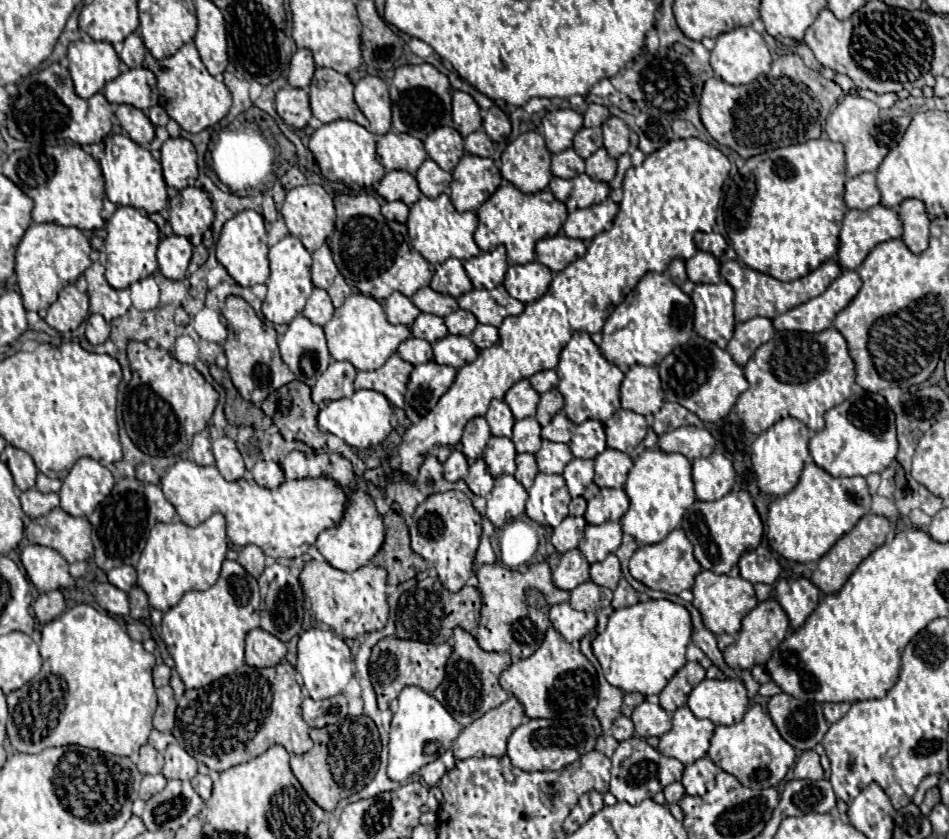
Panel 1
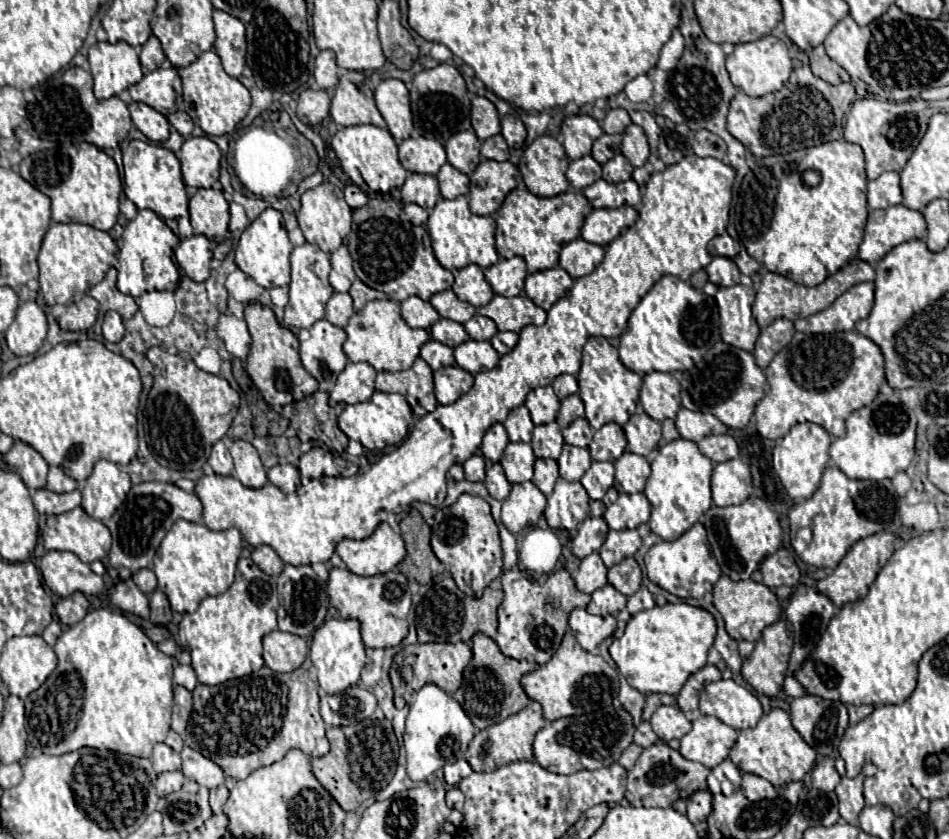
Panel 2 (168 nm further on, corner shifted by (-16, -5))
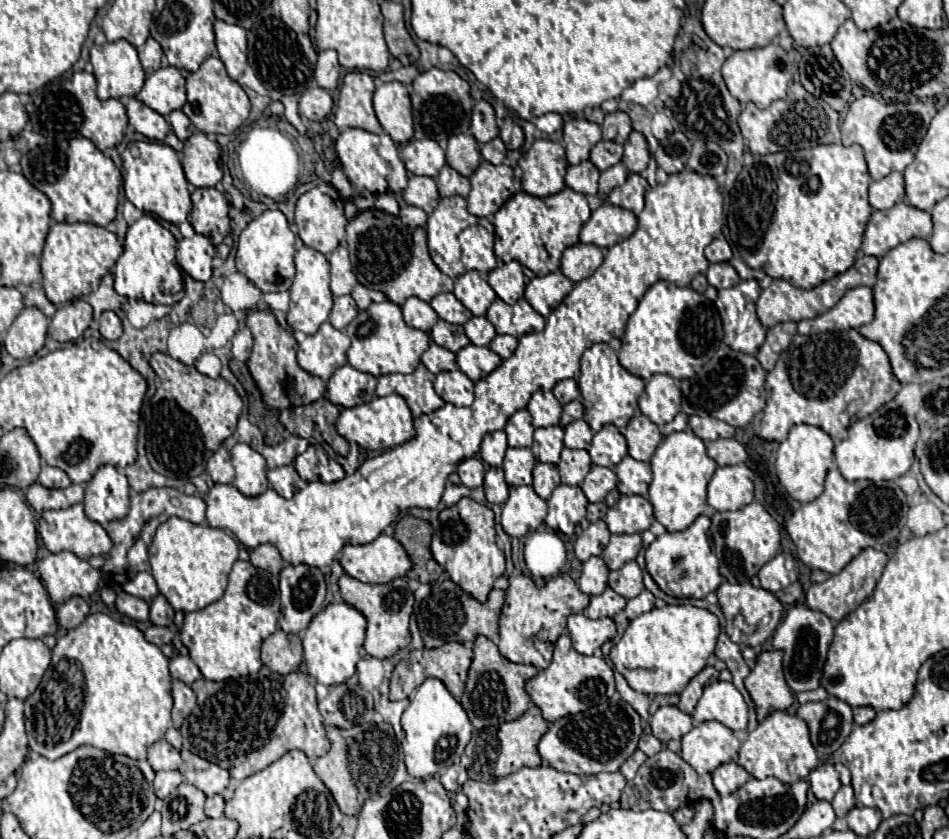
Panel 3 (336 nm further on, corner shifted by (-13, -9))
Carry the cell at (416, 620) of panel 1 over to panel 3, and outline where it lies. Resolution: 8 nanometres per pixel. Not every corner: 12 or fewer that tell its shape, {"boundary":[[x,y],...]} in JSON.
{"boundary":[[451,579],[417,615],[425,647],[497,641],[505,591],[485,603]]}

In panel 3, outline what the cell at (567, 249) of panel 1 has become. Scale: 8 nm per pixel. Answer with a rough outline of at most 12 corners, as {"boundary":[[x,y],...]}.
{"boundary":[[575,243],[561,257],[561,273],[573,283],[603,263],[597,245]]}

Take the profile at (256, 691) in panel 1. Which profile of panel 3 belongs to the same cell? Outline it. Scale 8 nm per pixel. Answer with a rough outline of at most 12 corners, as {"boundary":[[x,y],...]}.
{"boundary":[[307,675],[197,679],[191,751],[233,779],[329,751]]}

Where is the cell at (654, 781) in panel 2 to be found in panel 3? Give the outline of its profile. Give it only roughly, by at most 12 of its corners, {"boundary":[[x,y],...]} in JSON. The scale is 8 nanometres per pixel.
{"boundary":[[661,749],[625,787],[621,807],[673,813],[717,795],[677,753]]}

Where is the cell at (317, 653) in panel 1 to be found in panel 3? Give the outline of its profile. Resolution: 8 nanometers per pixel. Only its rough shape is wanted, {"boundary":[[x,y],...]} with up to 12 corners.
{"boundary":[[327,605],[303,633],[307,673],[321,685],[355,675],[365,617]]}

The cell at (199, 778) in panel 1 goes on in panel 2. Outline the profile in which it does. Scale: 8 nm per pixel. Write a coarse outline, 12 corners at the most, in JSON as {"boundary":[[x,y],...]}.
{"boundary":[[224,785],[210,789],[210,807],[222,813],[222,805],[228,799]]}

